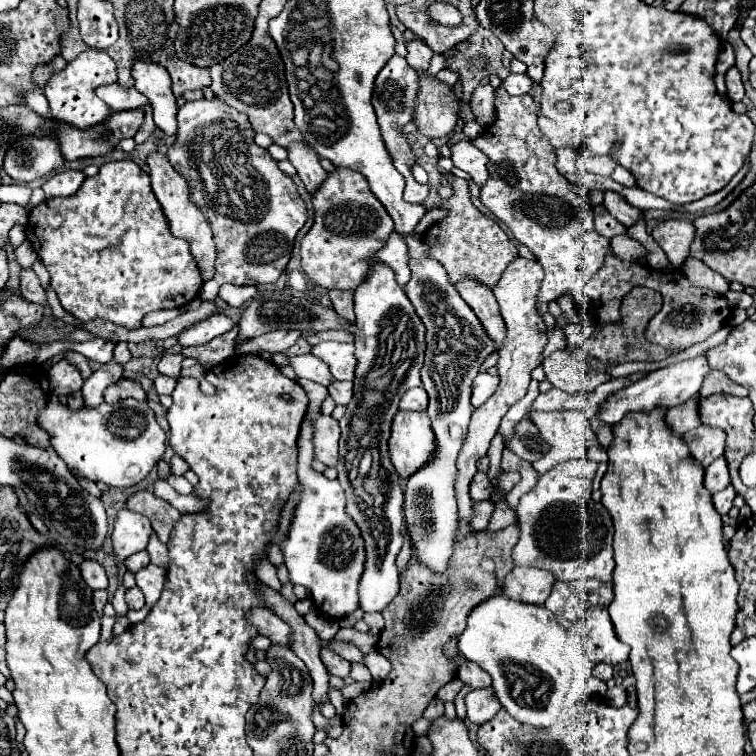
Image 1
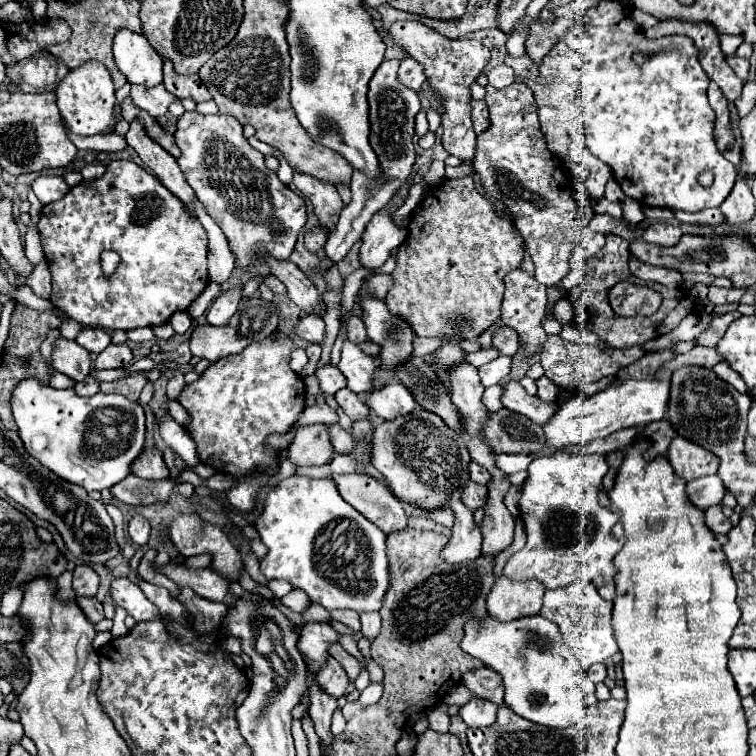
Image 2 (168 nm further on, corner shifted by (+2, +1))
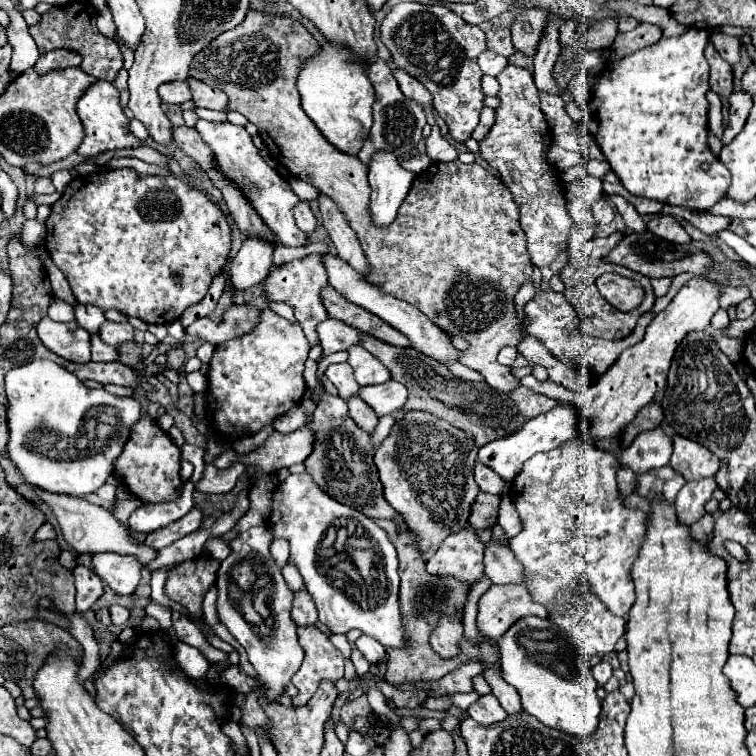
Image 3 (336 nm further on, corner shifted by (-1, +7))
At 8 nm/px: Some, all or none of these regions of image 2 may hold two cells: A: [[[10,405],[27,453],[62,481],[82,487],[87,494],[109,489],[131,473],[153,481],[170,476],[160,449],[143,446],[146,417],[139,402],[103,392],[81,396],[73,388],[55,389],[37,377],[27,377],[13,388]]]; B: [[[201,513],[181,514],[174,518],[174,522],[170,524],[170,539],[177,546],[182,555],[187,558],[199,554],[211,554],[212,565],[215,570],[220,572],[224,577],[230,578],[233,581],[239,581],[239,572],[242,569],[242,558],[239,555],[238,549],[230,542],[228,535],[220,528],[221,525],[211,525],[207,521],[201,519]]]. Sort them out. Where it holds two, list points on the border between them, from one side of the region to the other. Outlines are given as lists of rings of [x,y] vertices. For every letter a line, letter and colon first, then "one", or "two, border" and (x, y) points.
A: two, border (144, 448), (132, 461), (129, 468), (131, 472)
B: one

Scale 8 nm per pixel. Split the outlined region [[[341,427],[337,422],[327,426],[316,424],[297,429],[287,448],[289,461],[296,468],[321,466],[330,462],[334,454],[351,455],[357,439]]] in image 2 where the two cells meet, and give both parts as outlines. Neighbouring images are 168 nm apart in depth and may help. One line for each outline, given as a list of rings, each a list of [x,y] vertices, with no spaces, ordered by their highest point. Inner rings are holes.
[[[339,423],[327,424],[328,435],[333,446],[334,454],[348,456],[354,451],[357,439],[352,434],[342,429]]]
[[[324,424],[297,429],[287,449],[289,461],[296,468],[326,465],[334,456],[333,446]]]

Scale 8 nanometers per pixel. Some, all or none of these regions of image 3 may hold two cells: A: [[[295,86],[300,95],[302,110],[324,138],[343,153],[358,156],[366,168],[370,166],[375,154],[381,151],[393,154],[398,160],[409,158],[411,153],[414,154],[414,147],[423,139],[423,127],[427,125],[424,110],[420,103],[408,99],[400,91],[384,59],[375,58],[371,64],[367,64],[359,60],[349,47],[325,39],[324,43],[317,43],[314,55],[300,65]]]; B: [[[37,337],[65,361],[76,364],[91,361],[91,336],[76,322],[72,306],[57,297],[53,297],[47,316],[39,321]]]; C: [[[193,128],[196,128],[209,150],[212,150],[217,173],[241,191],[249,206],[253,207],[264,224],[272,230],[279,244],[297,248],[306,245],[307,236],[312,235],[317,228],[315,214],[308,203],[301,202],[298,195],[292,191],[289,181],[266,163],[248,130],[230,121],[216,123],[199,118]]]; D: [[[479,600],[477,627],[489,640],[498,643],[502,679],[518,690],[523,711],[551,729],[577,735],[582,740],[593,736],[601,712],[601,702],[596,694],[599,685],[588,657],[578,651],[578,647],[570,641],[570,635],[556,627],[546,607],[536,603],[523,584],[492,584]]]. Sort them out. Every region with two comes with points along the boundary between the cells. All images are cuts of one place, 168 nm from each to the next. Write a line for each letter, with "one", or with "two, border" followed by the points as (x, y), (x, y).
A: two, border (369, 64), (366, 74), (374, 92), (371, 105), (372, 123), (357, 155)
B: two, border (46, 316), (56, 321), (75, 320)
C: two, border (300, 201), (293, 208), (293, 219), (306, 236)
D: two, border (548, 618), (540, 617), (536, 614), (523, 616), (516, 620), (496, 641)

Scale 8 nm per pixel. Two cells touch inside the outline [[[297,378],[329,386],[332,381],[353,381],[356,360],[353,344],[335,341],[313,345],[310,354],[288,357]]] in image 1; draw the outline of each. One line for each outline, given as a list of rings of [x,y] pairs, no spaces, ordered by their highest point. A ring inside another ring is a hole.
[[[323,341],[313,345],[310,354],[329,366],[334,380],[353,381],[356,365],[353,344]]]
[[[298,354],[288,357],[288,365],[293,368],[297,378],[306,378],[326,387],[334,381],[329,366],[312,354]]]

